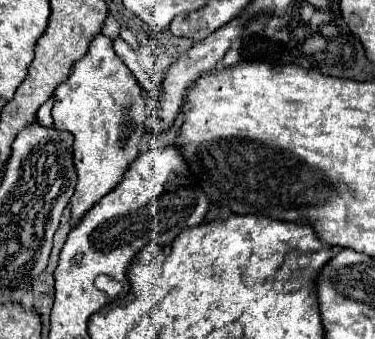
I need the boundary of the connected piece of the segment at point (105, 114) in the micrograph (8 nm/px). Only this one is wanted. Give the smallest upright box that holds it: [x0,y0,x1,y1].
[54,34,146,228]

